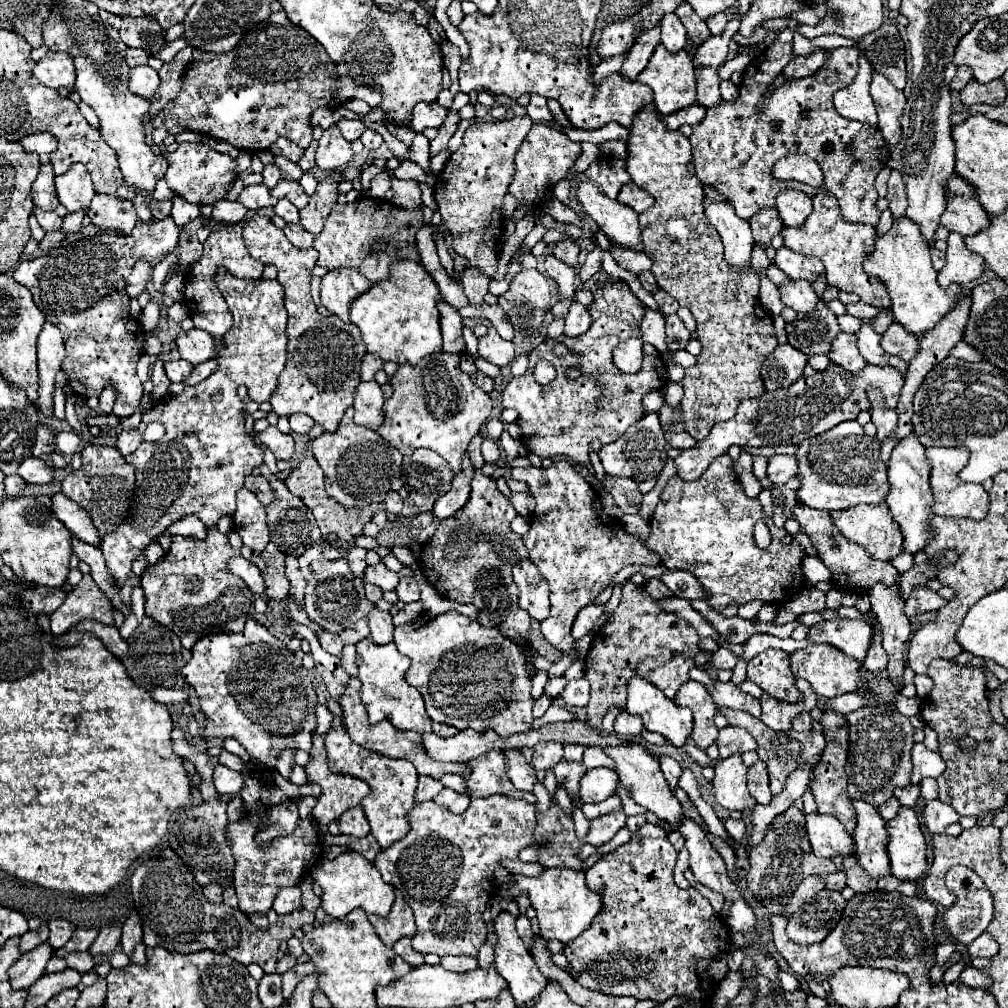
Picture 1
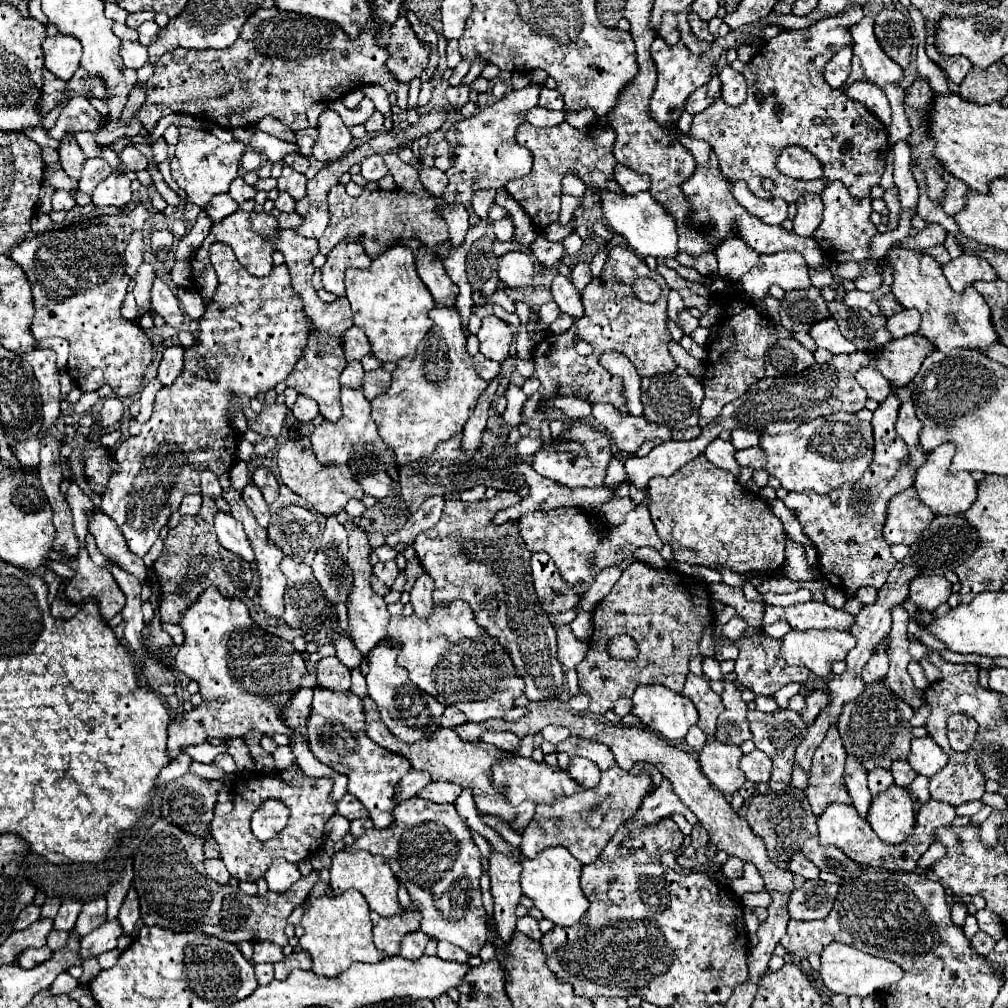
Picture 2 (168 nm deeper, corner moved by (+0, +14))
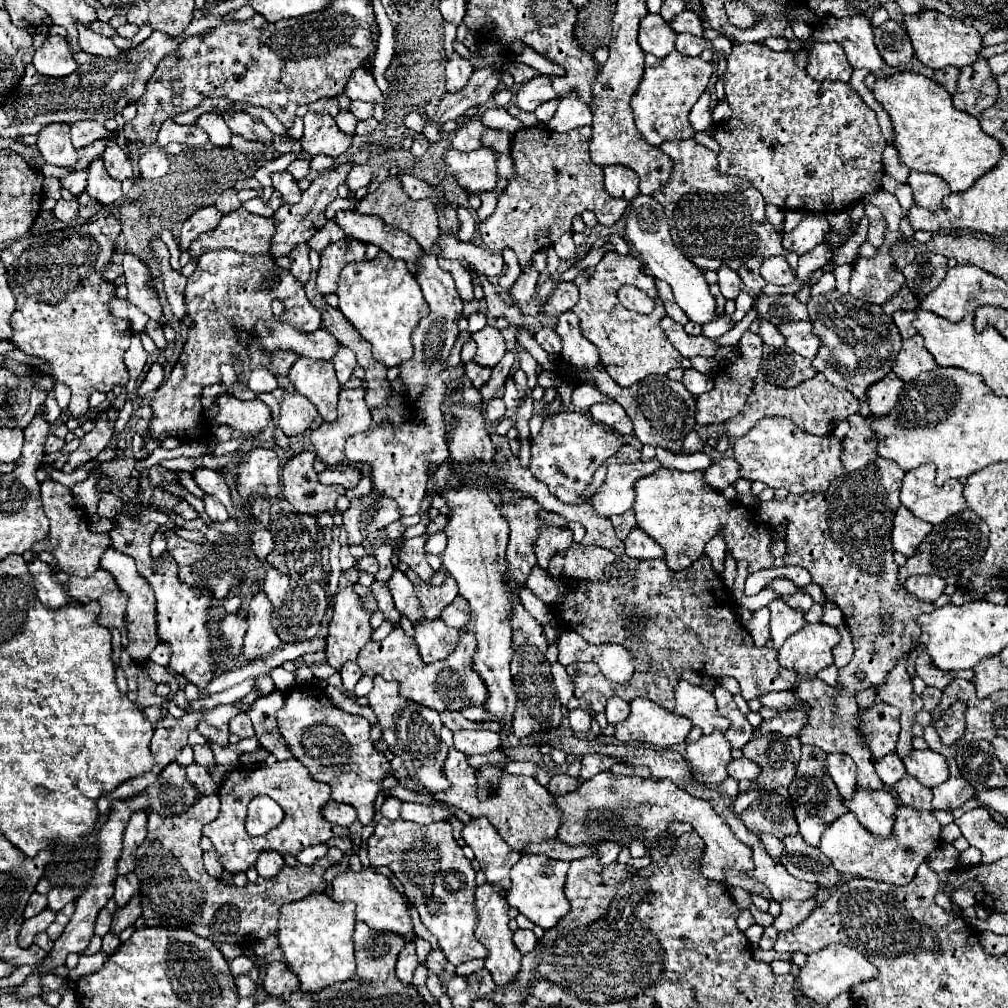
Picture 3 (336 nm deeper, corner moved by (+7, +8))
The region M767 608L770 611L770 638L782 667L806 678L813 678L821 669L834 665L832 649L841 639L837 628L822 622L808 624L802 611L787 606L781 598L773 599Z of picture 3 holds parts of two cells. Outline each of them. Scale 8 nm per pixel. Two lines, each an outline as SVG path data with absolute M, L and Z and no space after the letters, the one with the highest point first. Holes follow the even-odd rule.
M781 598L773 599L767 608L770 611L770 638L774 643L775 652L778 652L787 637L797 633L808 623L802 611L787 606Z
M805 625L785 639L778 651L779 664L806 678L816 677L821 669L834 665L832 649L840 639L839 631L831 625Z

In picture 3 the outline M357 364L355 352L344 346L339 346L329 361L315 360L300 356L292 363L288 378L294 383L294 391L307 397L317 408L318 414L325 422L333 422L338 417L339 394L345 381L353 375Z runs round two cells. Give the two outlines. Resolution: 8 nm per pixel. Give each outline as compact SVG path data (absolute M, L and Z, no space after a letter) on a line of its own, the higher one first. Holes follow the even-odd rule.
M339 346L331 358L333 367L335 368L336 376L339 384L344 386L345 381L353 375L353 370L357 364L355 352L344 346Z
M300 356L292 363L288 372L288 378L294 383L294 391L307 397L317 408L318 414L325 422L333 422L338 417L338 400L342 385L336 376L335 368L331 360L315 360Z

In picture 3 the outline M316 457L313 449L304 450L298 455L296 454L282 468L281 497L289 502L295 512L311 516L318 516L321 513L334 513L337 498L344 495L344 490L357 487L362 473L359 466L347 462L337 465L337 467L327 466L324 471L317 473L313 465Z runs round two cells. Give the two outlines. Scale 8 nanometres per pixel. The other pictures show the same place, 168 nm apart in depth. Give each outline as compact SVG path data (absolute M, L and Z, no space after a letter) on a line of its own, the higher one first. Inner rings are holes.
M313 449L304 450L282 468L281 497L295 512L311 516L334 513L337 498L344 495L340 486L318 483L313 465L316 457Z
M345 462L337 467L327 466L324 471L317 473L317 480L322 485L337 485L350 490L359 484L361 473L359 466Z

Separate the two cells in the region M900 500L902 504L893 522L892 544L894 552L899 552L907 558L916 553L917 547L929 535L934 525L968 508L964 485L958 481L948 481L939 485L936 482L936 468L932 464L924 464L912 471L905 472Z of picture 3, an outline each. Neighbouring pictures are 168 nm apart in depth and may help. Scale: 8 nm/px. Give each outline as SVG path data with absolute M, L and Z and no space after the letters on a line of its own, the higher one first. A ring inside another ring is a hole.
M924 464L912 471L905 472L900 500L915 517L921 519L921 521L932 523L933 526L968 508L964 495L964 485L958 481L948 481L939 485L936 482L936 468L932 464Z
M901 504L893 522L892 544L894 552L899 552L907 558L913 556L919 544L925 540L933 527L932 523L921 521Z

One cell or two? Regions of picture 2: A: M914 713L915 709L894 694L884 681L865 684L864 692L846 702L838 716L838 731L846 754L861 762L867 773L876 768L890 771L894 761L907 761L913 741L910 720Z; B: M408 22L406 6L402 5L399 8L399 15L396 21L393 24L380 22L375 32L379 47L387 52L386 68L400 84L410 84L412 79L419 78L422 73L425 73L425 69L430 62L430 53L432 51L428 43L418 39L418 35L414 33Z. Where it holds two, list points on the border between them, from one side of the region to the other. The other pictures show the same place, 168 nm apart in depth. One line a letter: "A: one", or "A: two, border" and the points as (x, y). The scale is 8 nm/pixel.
A: one
B: one

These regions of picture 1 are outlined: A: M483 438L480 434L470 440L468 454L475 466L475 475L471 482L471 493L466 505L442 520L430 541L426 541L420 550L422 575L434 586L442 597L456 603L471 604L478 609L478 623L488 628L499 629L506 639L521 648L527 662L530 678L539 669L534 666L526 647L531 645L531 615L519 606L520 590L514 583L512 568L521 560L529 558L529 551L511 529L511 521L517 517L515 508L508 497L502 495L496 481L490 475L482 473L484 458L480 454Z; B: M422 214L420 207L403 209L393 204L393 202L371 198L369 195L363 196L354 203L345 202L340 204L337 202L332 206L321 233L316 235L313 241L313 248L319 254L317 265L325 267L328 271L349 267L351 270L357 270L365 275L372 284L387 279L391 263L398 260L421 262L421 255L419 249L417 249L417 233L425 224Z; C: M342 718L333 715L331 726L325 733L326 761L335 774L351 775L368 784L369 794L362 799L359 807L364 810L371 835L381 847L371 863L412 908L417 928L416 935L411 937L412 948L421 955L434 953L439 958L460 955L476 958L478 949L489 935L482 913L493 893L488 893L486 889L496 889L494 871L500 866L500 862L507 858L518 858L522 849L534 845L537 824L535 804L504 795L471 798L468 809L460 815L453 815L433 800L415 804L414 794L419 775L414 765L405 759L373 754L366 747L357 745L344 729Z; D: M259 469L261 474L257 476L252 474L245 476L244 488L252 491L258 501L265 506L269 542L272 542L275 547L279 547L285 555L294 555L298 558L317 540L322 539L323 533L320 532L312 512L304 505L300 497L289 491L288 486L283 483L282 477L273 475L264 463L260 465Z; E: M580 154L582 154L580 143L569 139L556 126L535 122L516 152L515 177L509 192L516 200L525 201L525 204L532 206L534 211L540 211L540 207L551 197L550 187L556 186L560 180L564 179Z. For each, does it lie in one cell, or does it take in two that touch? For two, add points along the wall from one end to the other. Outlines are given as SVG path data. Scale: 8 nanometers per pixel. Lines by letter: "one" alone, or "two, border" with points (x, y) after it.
A: one
B: one
C: two, border (415, 804), (406, 815), (407, 833), (389, 846), (381, 849)
D: two, border (260, 474), (269, 481), (274, 495), (265, 506)
E: one

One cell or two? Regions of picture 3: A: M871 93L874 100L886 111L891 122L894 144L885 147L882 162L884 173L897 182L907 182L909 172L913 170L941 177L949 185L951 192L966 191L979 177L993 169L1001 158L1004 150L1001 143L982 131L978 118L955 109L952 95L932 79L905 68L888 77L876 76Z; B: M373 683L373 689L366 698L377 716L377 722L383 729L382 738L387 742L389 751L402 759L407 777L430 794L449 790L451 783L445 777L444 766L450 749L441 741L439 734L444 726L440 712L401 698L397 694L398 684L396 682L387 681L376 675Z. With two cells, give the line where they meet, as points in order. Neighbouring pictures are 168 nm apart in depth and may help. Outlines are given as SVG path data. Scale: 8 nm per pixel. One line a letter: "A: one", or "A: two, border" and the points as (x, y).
A: two, border (894, 144), (898, 160), (910, 169)
B: one

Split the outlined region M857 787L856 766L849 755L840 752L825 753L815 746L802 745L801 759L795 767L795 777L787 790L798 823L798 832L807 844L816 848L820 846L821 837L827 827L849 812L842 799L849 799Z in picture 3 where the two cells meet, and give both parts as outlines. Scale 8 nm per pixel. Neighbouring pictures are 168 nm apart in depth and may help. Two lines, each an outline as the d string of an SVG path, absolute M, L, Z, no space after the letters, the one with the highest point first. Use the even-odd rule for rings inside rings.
M802 745L801 759L795 767L795 777L788 785L787 790L798 823L798 832L802 835L802 839L812 847L818 848L827 827L849 812L849 809L842 802L841 794L839 794L835 782L830 779L828 771L826 771L825 751L815 746Z
M840 752L826 753L826 771L835 782L841 798L849 799L858 787L853 759Z

